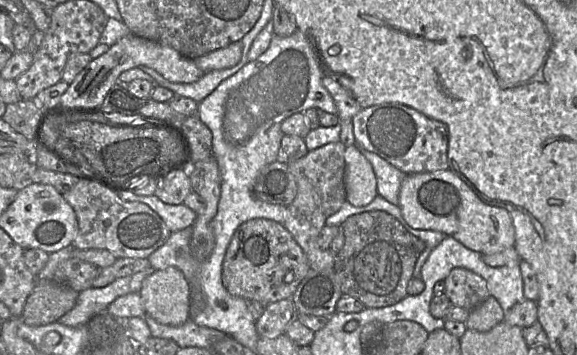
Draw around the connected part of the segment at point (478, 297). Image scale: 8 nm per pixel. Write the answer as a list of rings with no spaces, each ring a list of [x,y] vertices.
[[[465,268],[452,269],[444,284],[444,294],[451,304],[467,311],[476,308],[490,296],[485,280]]]

